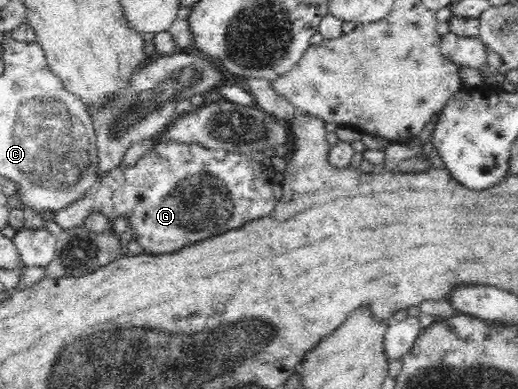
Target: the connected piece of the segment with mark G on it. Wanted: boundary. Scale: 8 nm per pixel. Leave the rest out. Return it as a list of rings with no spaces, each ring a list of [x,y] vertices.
[[[165,140],[157,142],[134,166],[119,165],[98,177],[87,196],[54,214],[54,222],[65,230],[84,226],[88,217],[96,211],[107,216],[111,222],[119,216],[127,217],[129,231],[133,239],[144,248],[145,253],[166,255],[201,240],[207,240],[215,234],[239,228],[249,220],[263,220],[263,216],[271,214],[277,205],[273,194],[273,186],[277,185],[276,175],[277,171],[271,163],[271,157],[263,151],[234,153],[223,149],[205,148],[201,143]]]

